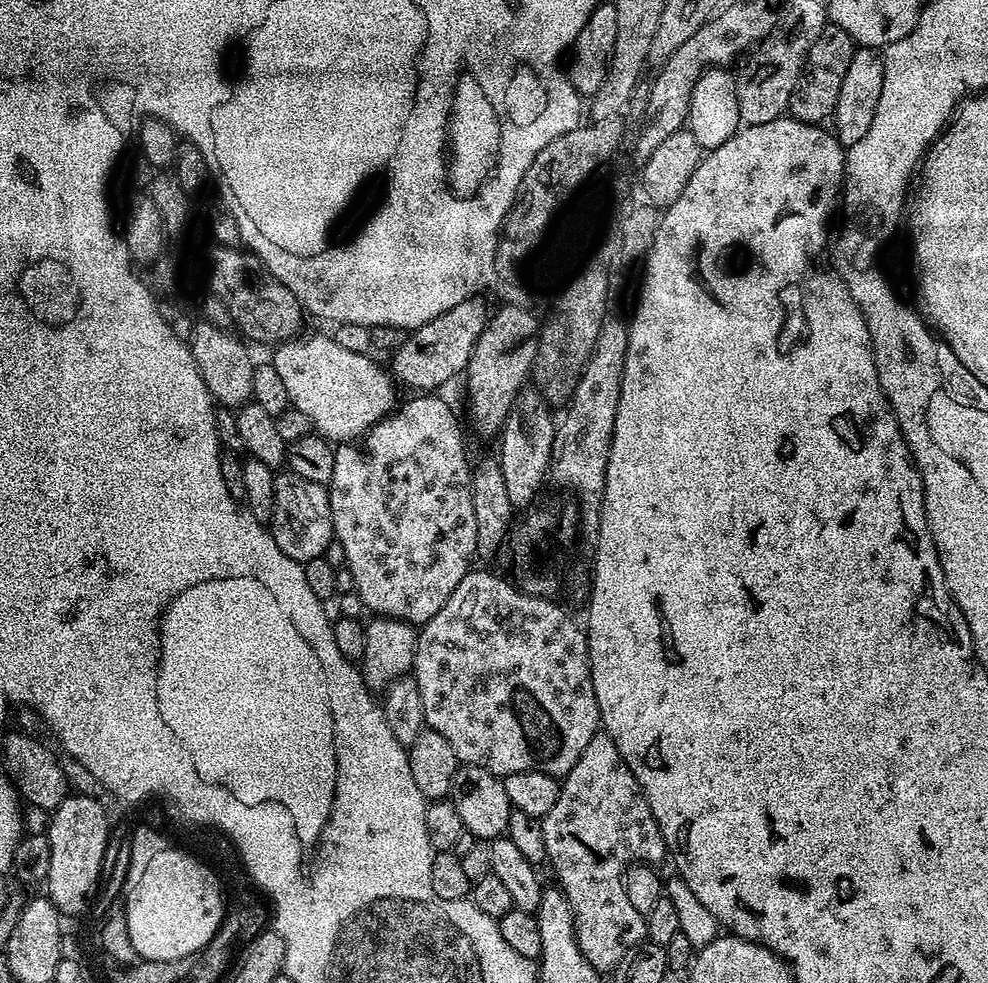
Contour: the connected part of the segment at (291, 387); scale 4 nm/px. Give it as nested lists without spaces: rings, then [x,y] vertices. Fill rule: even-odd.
[[[324,334],[324,336],[312,336],[309,340],[304,339],[289,340],[279,345],[273,351],[276,353],[270,356],[271,364],[278,370],[282,382],[286,386],[289,405],[306,414],[313,429],[325,440],[335,442],[337,445],[359,441],[379,420],[383,420],[393,411],[394,405],[397,403],[397,385],[394,383],[393,377],[385,369],[384,373],[372,361],[371,355],[353,354],[351,350],[338,346],[338,342],[334,342],[331,335]]]

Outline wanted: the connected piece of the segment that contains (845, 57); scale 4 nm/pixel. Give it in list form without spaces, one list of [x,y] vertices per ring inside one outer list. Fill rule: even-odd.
[[[835,26],[825,27],[824,33],[814,42],[814,46],[810,46],[808,57],[804,59],[804,70],[792,91],[787,115],[807,124],[823,125],[824,119],[827,116],[829,119],[836,111],[838,94],[842,91],[842,78],[846,78],[853,51],[854,41],[850,34],[846,34],[846,30]]]

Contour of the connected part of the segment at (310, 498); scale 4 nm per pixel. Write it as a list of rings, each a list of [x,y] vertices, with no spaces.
[[[287,470],[281,471],[275,481],[270,531],[274,542],[278,542],[278,550],[301,562],[323,557],[324,551],[334,540],[327,487],[306,482],[306,478]]]

